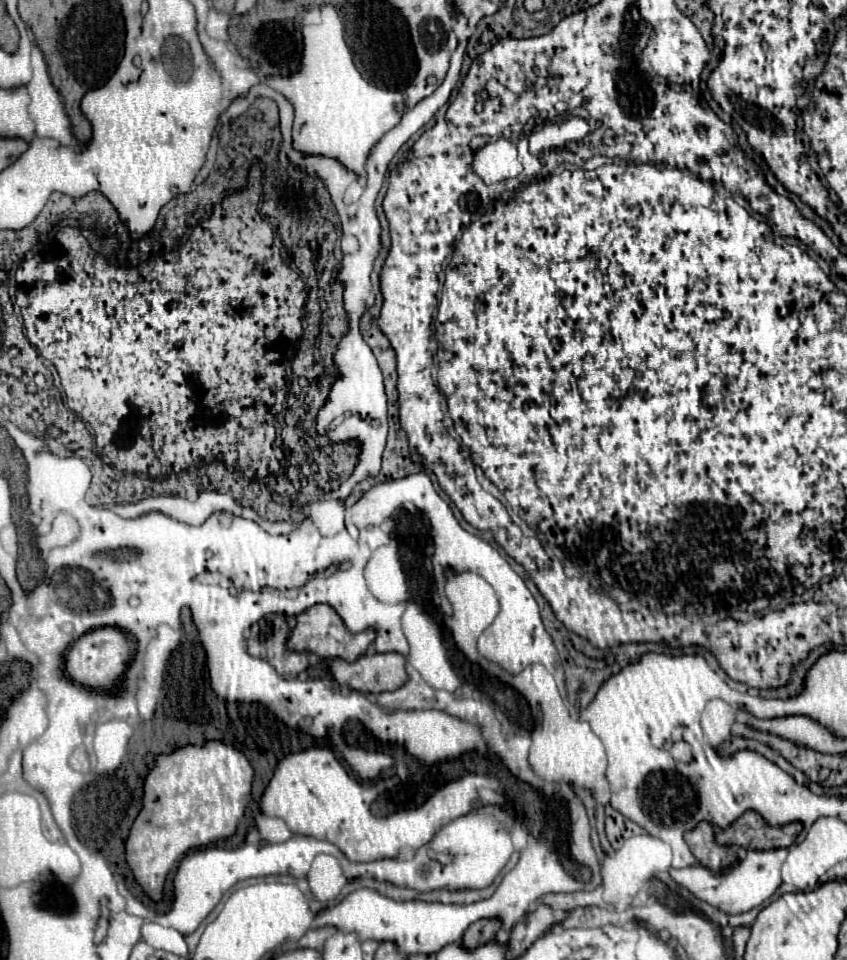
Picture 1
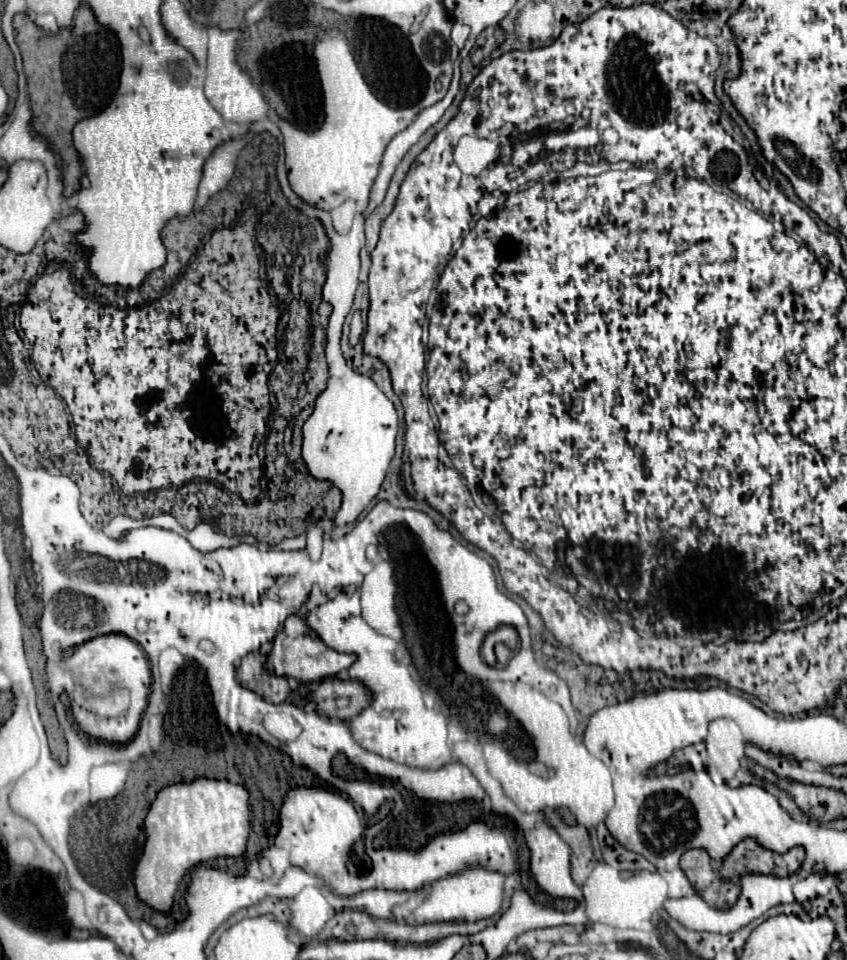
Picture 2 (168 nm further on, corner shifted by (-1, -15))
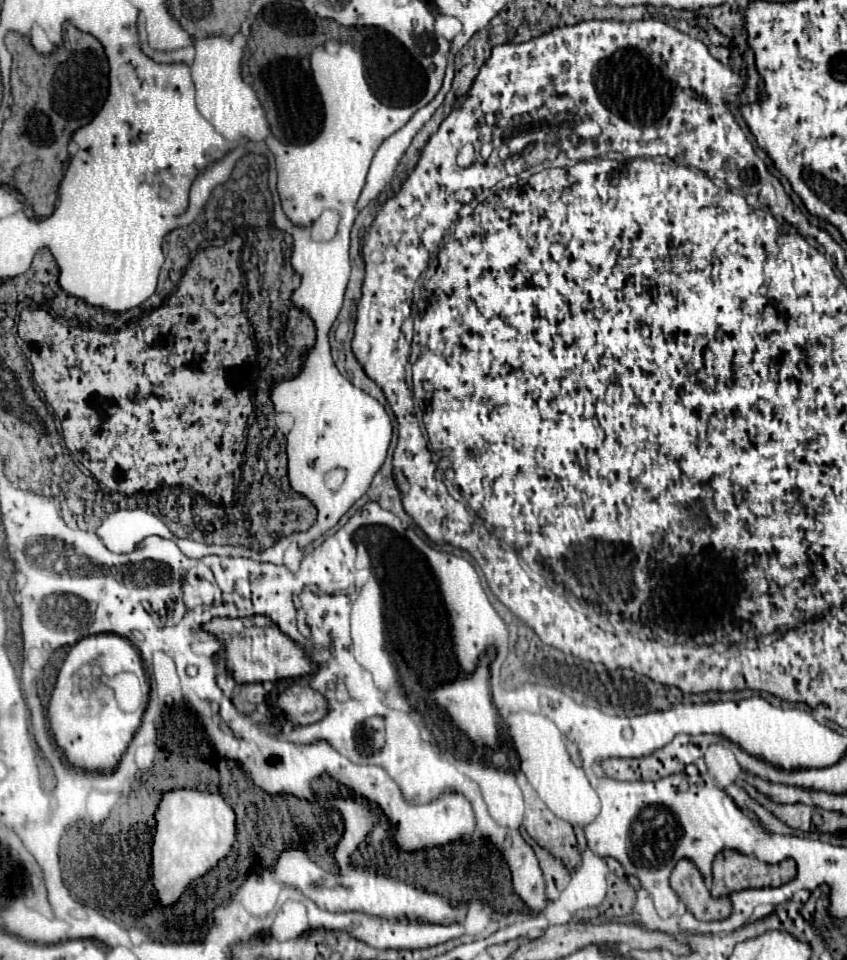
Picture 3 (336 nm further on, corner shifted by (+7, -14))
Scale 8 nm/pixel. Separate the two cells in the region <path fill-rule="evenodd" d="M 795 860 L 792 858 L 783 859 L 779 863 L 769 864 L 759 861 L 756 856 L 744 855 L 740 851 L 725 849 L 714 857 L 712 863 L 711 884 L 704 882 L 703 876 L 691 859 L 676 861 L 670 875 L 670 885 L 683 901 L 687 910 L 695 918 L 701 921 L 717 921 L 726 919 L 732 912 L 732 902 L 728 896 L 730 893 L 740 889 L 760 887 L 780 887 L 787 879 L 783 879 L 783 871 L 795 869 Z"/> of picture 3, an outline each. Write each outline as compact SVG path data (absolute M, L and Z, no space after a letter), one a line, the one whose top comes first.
M725 849L714 857L710 893L716 898L740 889L780 887L787 881L783 879L783 871L795 869L795 864L792 858L774 864L764 863L756 856Z
M691 859L676 861L670 875L670 885L687 910L701 921L726 919L732 912L729 896L713 898L709 885Z

